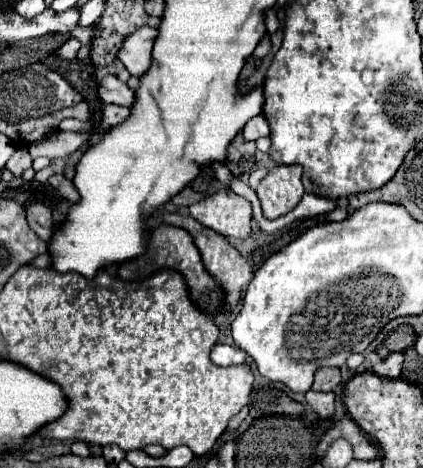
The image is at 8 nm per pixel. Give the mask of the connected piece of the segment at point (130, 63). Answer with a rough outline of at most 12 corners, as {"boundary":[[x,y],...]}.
{"boundary":[[140,27],[118,49],[118,61],[138,77],[150,67],[158,31]]}

